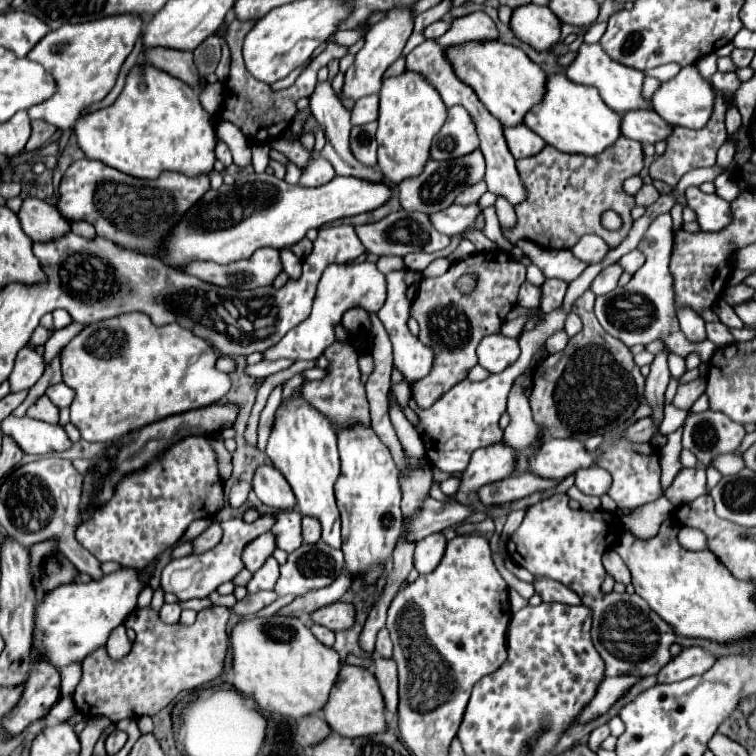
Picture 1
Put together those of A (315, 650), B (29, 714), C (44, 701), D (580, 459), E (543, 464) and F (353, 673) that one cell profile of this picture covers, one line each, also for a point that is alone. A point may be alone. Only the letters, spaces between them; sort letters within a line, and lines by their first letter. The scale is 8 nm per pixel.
A
B C
D E
F

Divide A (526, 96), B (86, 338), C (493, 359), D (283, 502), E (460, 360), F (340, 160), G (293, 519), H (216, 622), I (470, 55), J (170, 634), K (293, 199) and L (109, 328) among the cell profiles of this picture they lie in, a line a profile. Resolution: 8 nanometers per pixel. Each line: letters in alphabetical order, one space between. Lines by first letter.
A I
B L
C
D
E
F
G
H J
K

